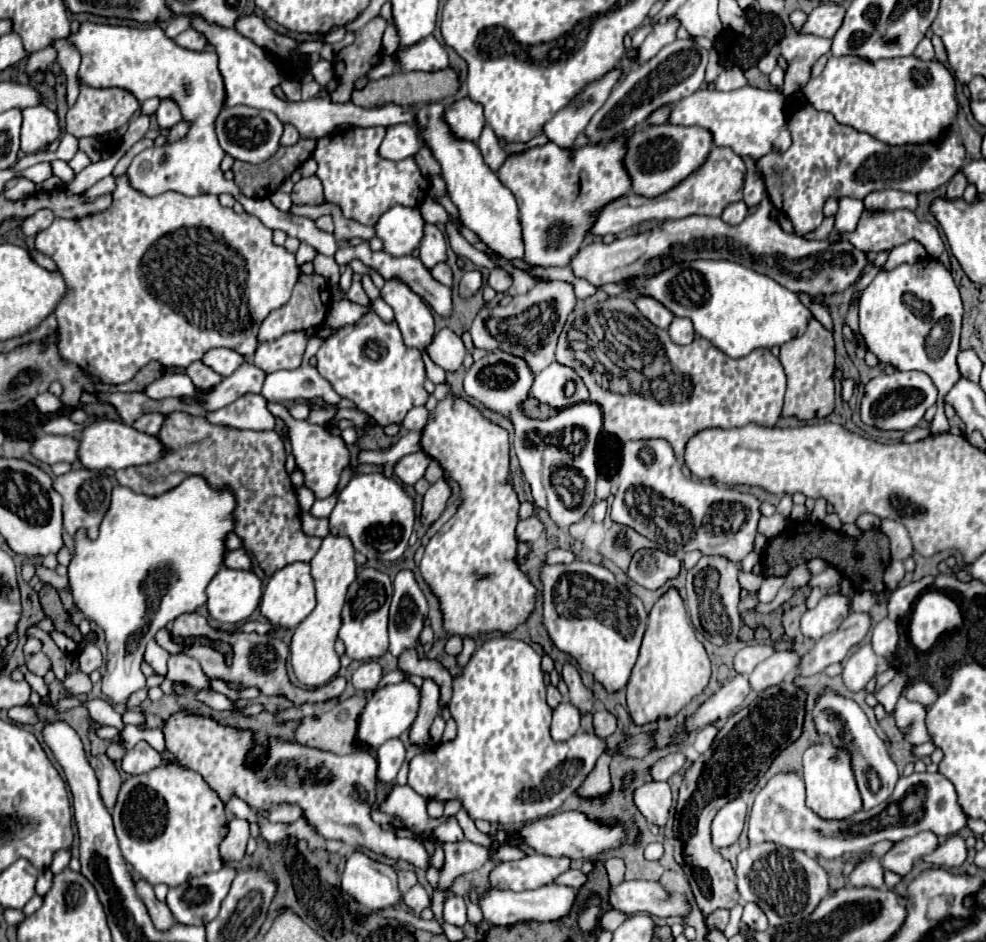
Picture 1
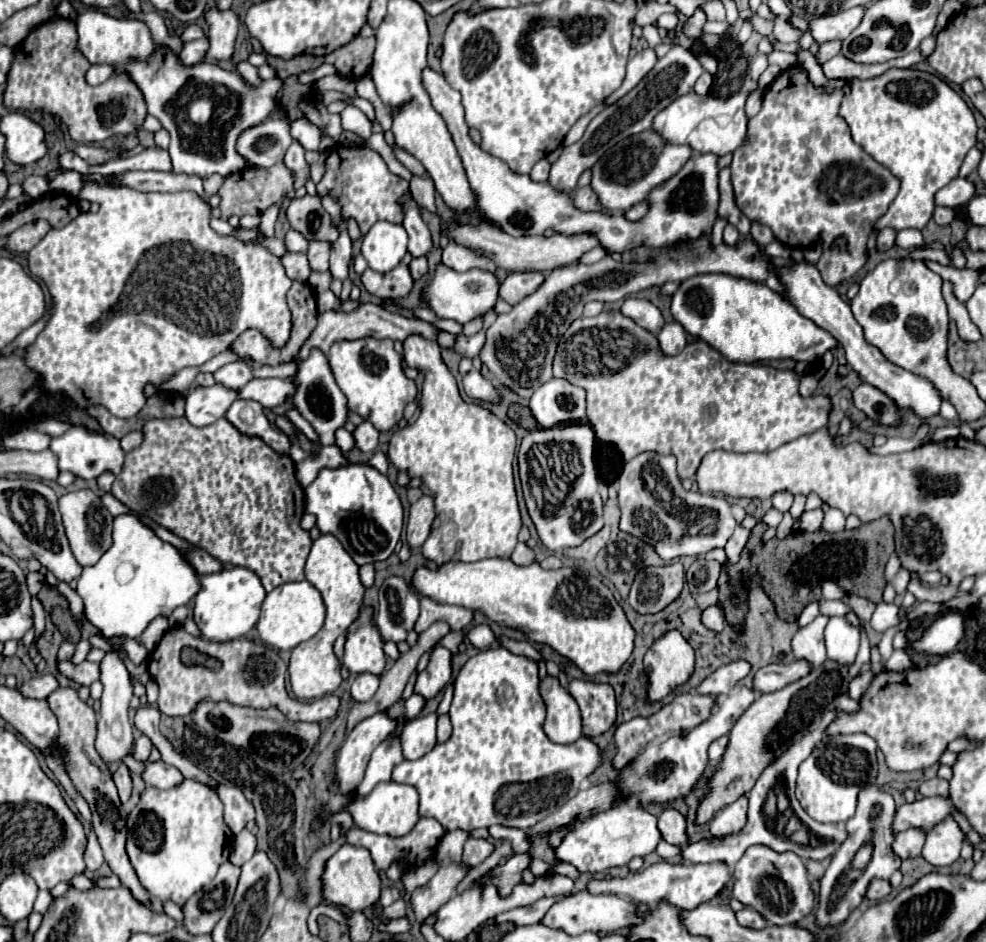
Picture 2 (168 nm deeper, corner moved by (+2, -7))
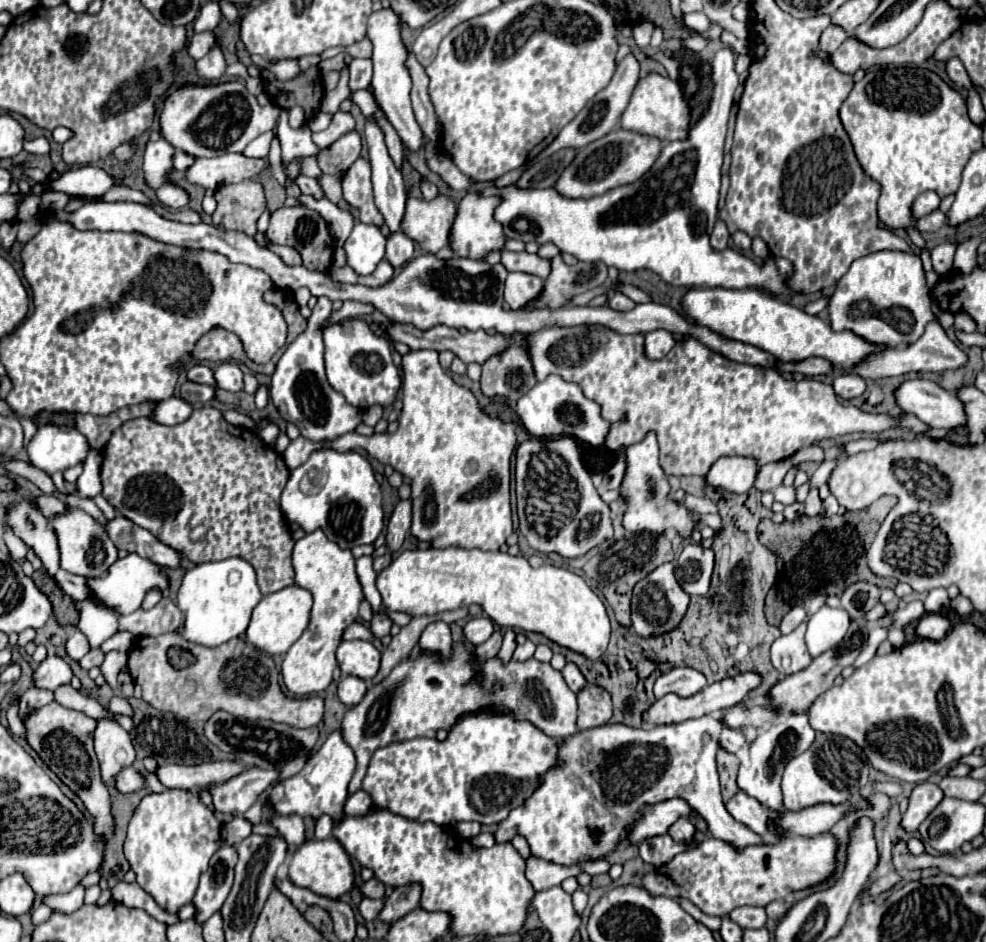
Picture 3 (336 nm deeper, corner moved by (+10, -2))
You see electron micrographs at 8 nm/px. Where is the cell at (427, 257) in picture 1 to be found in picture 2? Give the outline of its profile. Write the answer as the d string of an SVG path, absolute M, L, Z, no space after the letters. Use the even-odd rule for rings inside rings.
M405 195L401 199L401 205L405 209L403 227L407 229L407 235L409 235L409 247L407 247L409 253L413 257L425 257L425 255L429 255L429 251L433 249L433 241L431 241L429 227L425 225L425 221L419 215L419 207L411 199L411 195Z

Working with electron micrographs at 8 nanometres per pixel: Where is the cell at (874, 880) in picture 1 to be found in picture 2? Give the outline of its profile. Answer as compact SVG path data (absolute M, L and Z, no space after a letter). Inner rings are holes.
M873 879L873 881L869 883L869 887L867 887L865 897L867 897L867 899L871 899L871 901L883 901L883 899L885 899L891 891L893 891L893 889L891 889L889 881L883 881L883 879Z

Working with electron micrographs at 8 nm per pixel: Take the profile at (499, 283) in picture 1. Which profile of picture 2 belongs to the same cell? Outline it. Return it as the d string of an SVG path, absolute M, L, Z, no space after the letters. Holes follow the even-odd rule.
M527 271L527 273L509 273L509 277L499 287L499 297L505 299L509 305L519 303L523 297L531 295L541 283L543 273L539 271Z

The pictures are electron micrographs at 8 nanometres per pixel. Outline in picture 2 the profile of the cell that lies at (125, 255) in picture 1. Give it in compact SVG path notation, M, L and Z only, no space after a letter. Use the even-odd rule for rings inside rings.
M85 183L81 187L81 193L97 201L101 207L97 213L81 213L77 219L73 219L69 225L61 229L51 229L39 245L35 245L29 251L29 269L35 277L43 279L51 291L53 297L53 315L47 327L39 333L37 341L27 349L27 365L35 369L43 377L45 391L63 391L67 393L79 407L85 401L85 405L103 405L113 415L129 419L135 417L141 407L145 405L143 397L143 385L153 383L159 387L165 379L169 379L175 371L183 367L199 367L213 359L215 355L229 351L231 343L235 341L235 335L241 335L243 331L255 327L266 337L273 341L275 347L281 347L287 343L291 333L291 313L287 307L287 291L291 289L291 279L285 275L281 257L267 251L259 241L243 241L235 235L219 235L211 229L211 205L201 199L193 191L177 191L177 193L141 193L127 185L117 187L101 187L97 183Z

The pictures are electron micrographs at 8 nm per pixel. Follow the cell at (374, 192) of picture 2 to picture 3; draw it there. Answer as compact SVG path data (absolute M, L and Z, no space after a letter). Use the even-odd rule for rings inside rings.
M367 158L355 160L355 164L343 174L343 198L359 208L359 218L365 224L385 224L381 212L373 202L373 188L371 188L371 166Z

